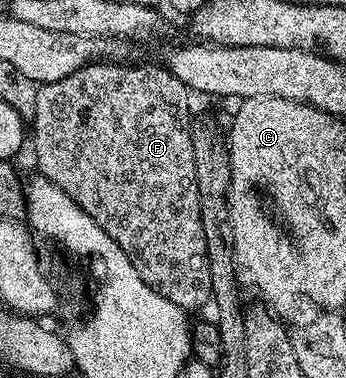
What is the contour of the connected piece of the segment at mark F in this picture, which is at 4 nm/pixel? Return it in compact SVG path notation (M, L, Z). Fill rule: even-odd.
M123 62L87 64L81 70L69 74L69 78L61 78L61 82L39 85L37 110L33 117L35 164L39 167L36 169L38 175L53 182L61 190L65 190L65 194L69 194L69 198L73 198L73 202L77 202L77 206L81 206L81 210L85 210L85 214L89 214L89 218L93 218L93 222L97 222L97 226L101 226L101 230L105 230L105 234L109 234L109 238L113 238L113 242L117 242L117 246L121 246L121 250L125 250L125 254L129 254L129 262L133 262L133 266L137 266L137 274L150 288L157 290L157 294L169 298L169 302L181 306L184 310L192 310L191 308L197 307L198 304L205 302L207 304L212 299L211 271L205 246L205 230L201 226L201 202L197 190L197 170L195 169L193 142L191 141L193 111L191 112L190 98L192 99L192 97L186 86L166 66L154 68L151 64L119 63Z

